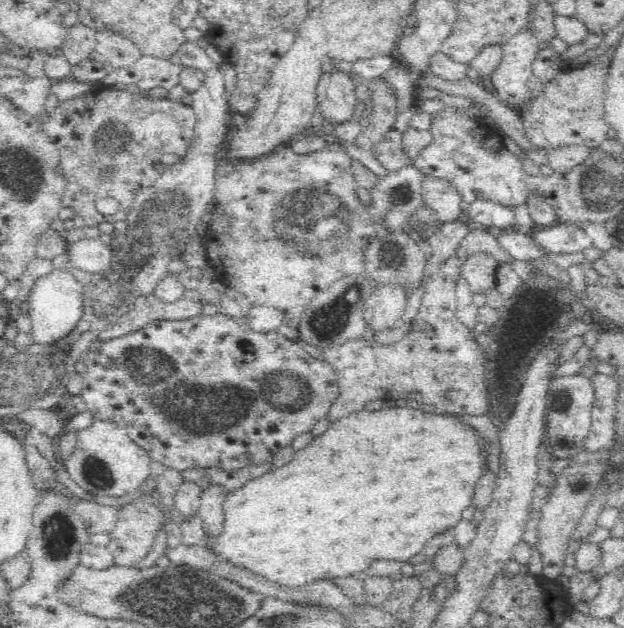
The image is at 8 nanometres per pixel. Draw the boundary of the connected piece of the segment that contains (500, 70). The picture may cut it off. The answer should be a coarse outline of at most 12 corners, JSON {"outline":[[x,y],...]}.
{"outline":[[528,29],[502,44],[489,81],[515,108],[528,97],[541,47]]}

